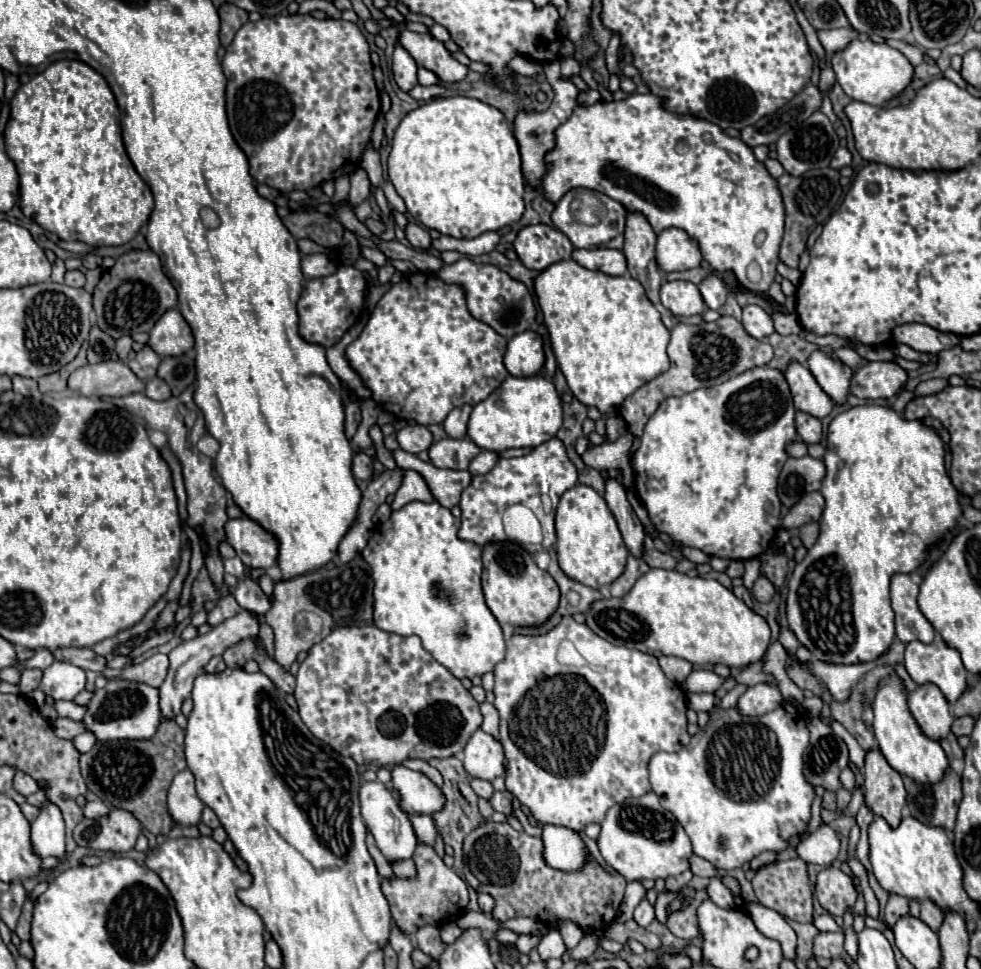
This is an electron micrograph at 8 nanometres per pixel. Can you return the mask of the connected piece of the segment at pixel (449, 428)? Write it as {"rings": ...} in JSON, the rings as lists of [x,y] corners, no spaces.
{"rings":[[[462,405],[462,407],[454,407],[448,417],[444,419],[444,429],[450,437],[454,439],[460,439],[466,435],[466,423],[468,423],[468,417],[472,413],[472,405]]]}

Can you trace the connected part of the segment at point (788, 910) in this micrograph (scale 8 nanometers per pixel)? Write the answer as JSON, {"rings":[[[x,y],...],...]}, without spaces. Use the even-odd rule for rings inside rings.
{"rings":[[[790,859],[790,861],[774,861],[766,867],[760,867],[752,879],[752,887],[754,893],[758,897],[758,901],[768,907],[778,911],[780,915],[800,921],[800,923],[810,923],[812,921],[812,887],[810,887],[810,879],[808,879],[808,871],[806,871],[806,863],[802,859]],[[794,863],[800,863],[794,867]]]}

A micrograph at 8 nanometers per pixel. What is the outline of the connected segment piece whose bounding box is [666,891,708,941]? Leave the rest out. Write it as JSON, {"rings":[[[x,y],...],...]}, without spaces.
{"rings":[[[698,891],[694,901],[684,909],[684,911],[674,911],[668,915],[668,929],[672,929],[672,933],[680,939],[686,939],[686,941],[692,941],[696,937],[700,937],[702,933],[698,931],[698,919],[696,919],[696,909],[698,909],[698,903],[706,901],[708,899],[708,893],[706,891]]]}

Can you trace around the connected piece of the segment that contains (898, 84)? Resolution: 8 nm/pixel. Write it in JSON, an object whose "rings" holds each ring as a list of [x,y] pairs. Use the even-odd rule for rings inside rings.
{"rings":[[[854,37],[842,51],[832,55],[832,69],[836,81],[844,89],[850,99],[864,101],[870,105],[884,105],[892,97],[896,97],[910,81],[912,81],[912,65],[910,61],[894,47],[886,43],[874,43],[872,39]]]}

